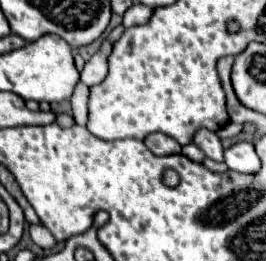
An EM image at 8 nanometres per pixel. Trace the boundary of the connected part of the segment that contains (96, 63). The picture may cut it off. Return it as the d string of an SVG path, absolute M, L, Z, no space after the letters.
M104 39L100 51L90 57L90 61L86 63L84 71L80 73L82 83L86 83L90 87L90 85L98 85L98 83L104 81L104 77L108 73L108 55L112 53L112 45L114 43L110 39Z

